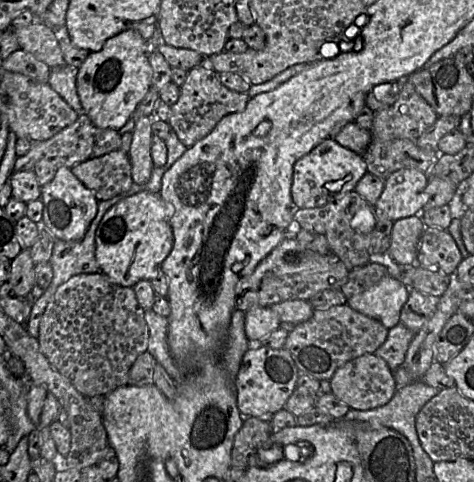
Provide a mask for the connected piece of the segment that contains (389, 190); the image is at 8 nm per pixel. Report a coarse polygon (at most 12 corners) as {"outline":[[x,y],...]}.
{"outline":[[414,168],[385,179],[375,204],[393,222],[420,215],[429,173]]}

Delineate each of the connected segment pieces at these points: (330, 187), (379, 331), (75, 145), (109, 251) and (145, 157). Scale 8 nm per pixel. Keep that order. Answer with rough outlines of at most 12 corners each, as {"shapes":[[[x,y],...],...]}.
{"shapes":[[[324,139],[294,164],[299,209],[355,190],[363,155]],[[345,303],[314,309],[283,348],[299,375],[329,381],[389,329]],[[85,114],[33,141],[13,171],[68,167],[120,149],[115,129]],[[144,190],[97,227],[101,273],[133,288],[173,248],[168,209]],[[136,116],[129,149],[132,179],[149,181],[152,119]]]}

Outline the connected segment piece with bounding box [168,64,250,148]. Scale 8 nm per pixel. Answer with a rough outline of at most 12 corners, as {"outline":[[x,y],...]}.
{"outline":[[208,65],[188,71],[168,123],[189,148],[248,93]]}

